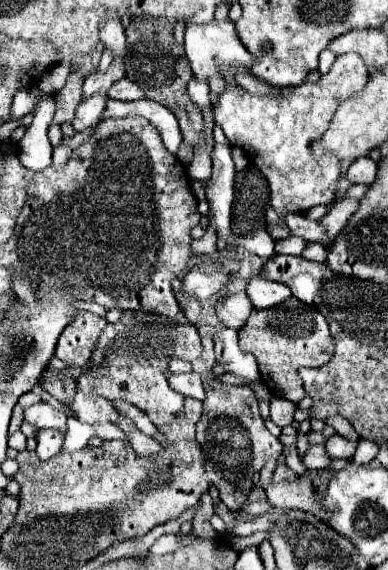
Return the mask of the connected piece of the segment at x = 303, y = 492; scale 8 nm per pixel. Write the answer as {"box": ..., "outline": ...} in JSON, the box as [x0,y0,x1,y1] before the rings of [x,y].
{"box":[264,477,321,518],"outline":[[[298,477],[292,481],[285,481],[285,484],[269,484],[264,489],[268,499],[273,502],[273,506],[297,508],[321,518],[321,504],[310,479]]]}

